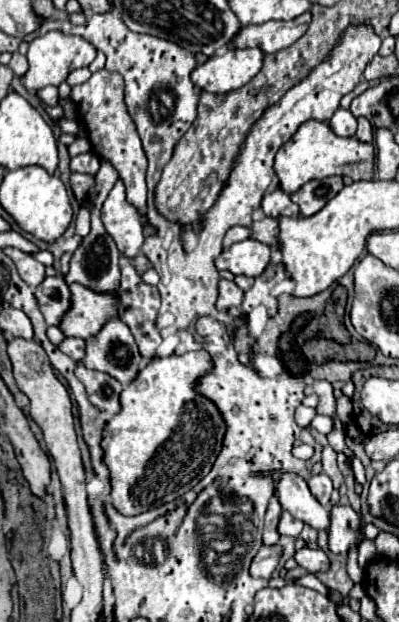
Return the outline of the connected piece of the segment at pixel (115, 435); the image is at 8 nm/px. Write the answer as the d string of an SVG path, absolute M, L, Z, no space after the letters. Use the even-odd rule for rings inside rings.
M204 351L154 357L122 391L122 409L104 429L104 463L110 469L110 501L122 515L140 515L188 493L206 477L222 449L226 423L218 407L196 391L196 381L210 373L212 357Z

